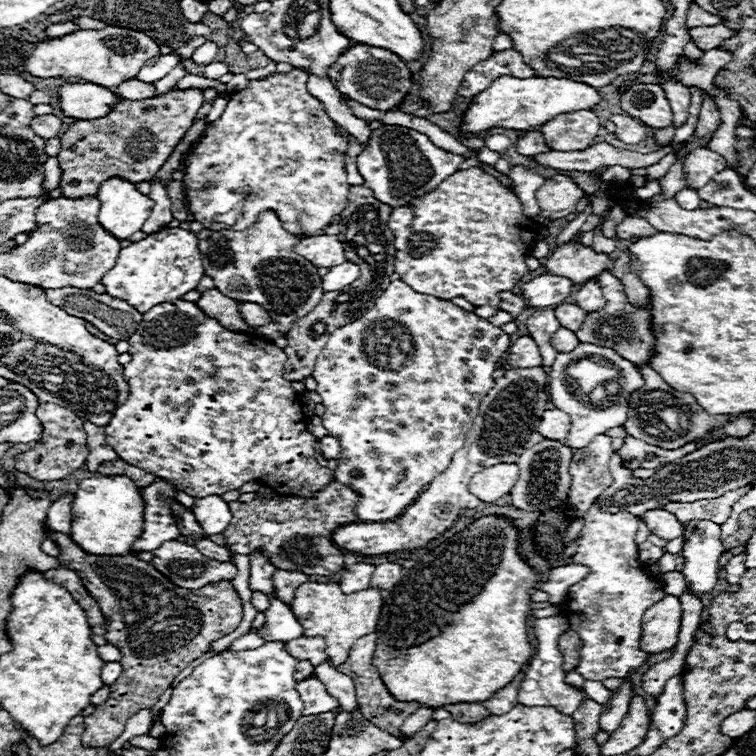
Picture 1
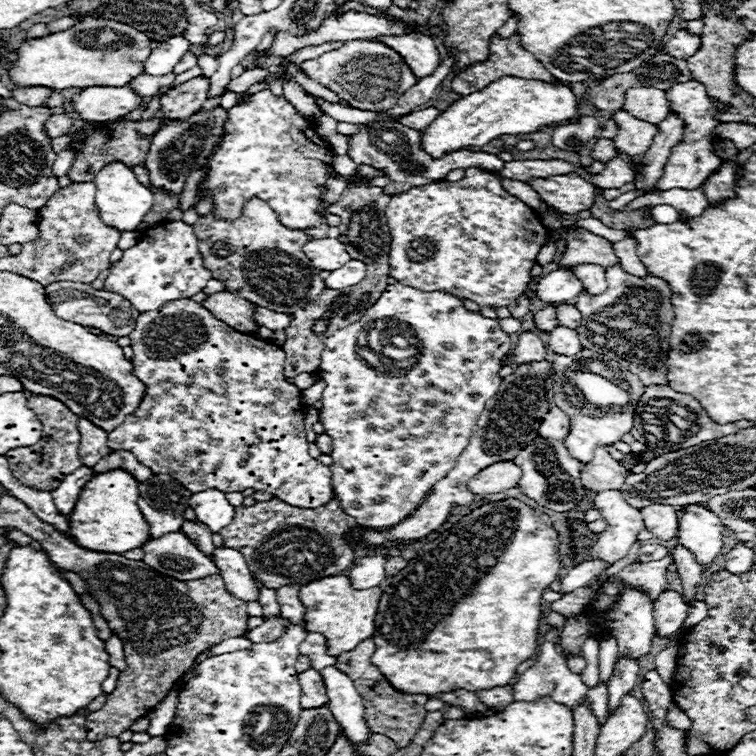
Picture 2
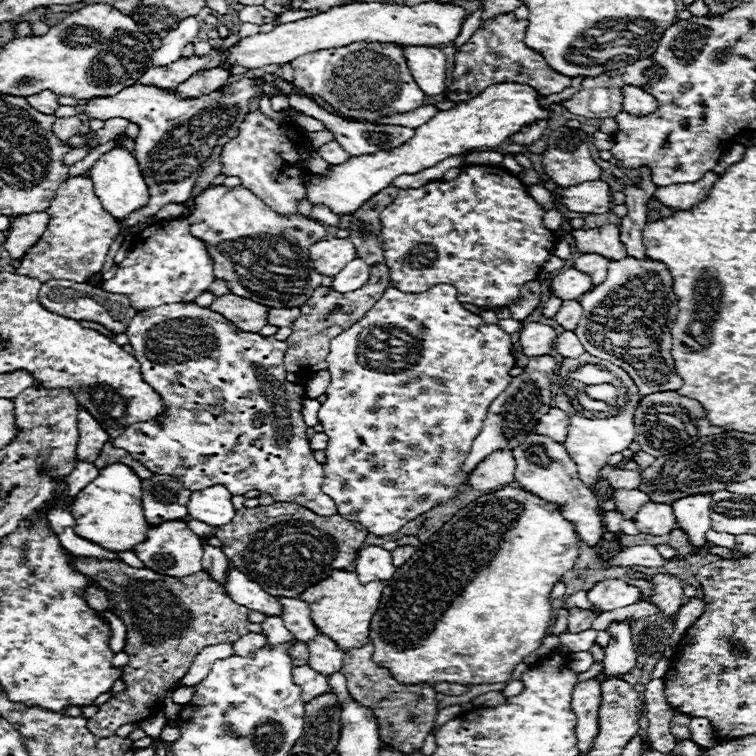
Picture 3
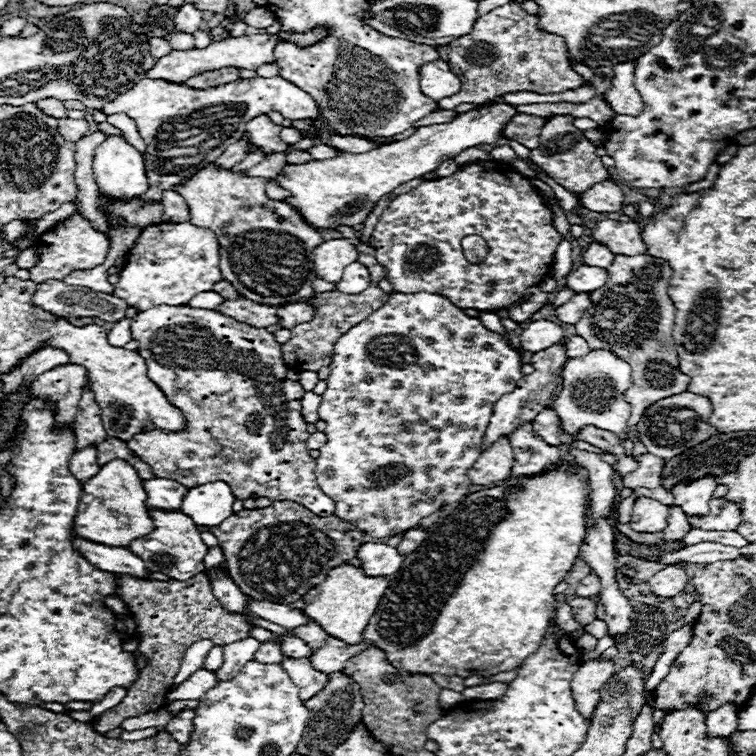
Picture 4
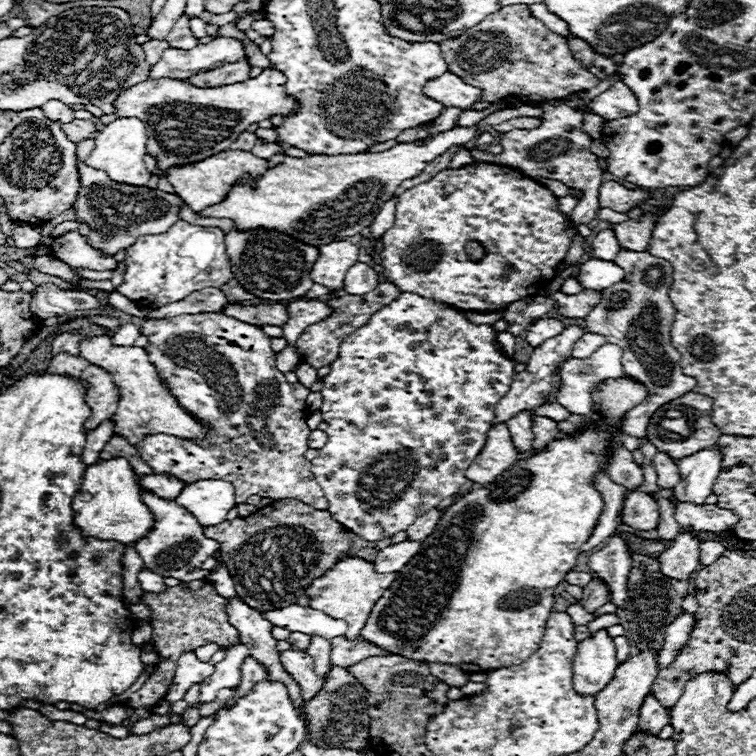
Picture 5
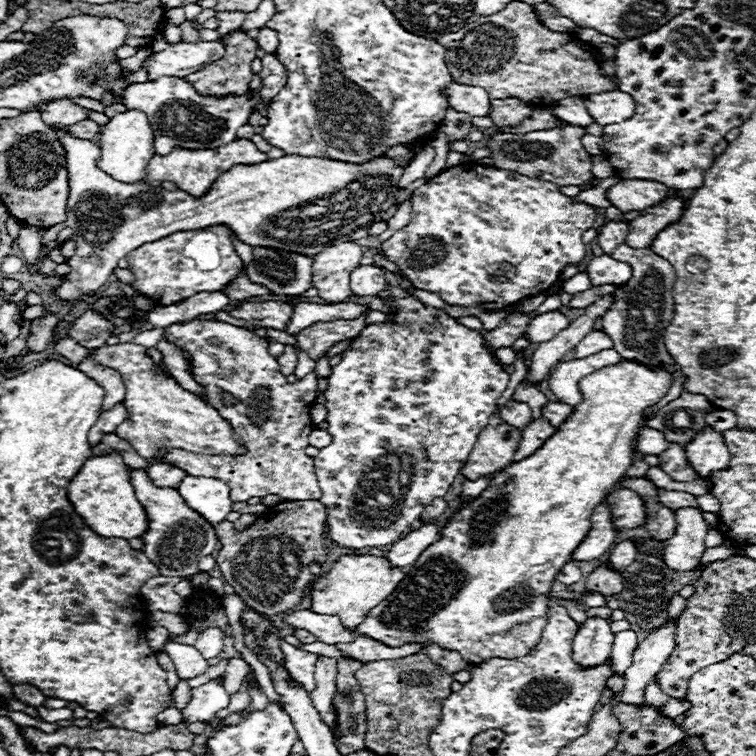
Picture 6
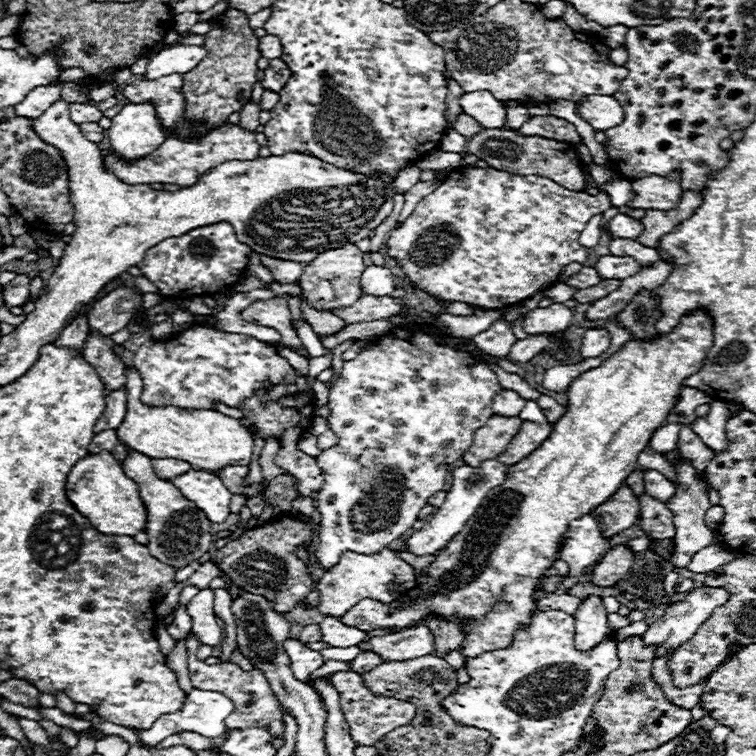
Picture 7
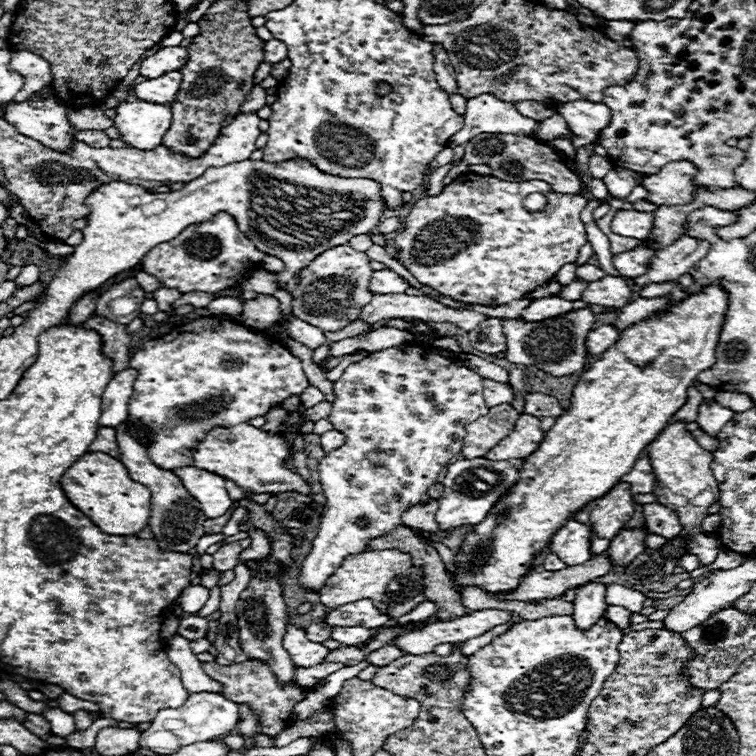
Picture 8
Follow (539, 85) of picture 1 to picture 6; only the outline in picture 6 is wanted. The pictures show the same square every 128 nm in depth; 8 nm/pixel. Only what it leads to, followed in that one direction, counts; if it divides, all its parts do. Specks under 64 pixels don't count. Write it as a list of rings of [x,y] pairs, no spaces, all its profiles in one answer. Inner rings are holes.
[[[56,128],[56,130],[60,136],[60,142],[66,148],[66,168],[70,174],[68,218],[64,224],[72,226],[76,234],[72,236],[76,242],[76,254],[70,260],[66,260],[72,272],[66,276],[66,280],[56,290],[58,300],[70,300],[70,298],[76,298],[80,294],[88,294],[100,288],[112,276],[112,270],[118,266],[120,258],[128,256],[134,248],[142,246],[144,242],[160,240],[178,230],[200,230],[206,226],[226,224],[238,234],[242,242],[250,246],[272,246],[272,248],[284,248],[290,252],[300,252],[306,256],[316,256],[316,252],[324,250],[328,244],[352,242],[352,240],[368,236],[370,226],[382,216],[382,212],[376,212],[376,204],[382,206],[384,202],[390,202],[392,186],[398,186],[404,174],[404,168],[394,164],[394,160],[388,156],[374,158],[364,164],[354,164],[354,162],[340,162],[332,158],[286,154],[278,160],[268,160],[268,162],[260,162],[252,166],[244,166],[244,164],[232,166],[212,184],[212,188],[202,198],[192,198],[190,194],[182,190],[168,192],[160,186],[152,188],[140,182],[138,184],[118,182],[96,166],[100,148],[94,142],[72,138],[62,128]]]

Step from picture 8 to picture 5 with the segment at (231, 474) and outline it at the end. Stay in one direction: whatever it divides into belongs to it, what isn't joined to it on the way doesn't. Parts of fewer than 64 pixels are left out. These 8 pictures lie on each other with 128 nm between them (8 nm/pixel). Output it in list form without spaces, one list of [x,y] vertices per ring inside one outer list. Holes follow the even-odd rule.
[[[108,334],[94,336],[88,340],[80,340],[80,358],[88,360],[102,370],[112,374],[116,386],[120,386],[120,406],[116,408],[114,434],[126,438],[130,444],[136,444],[144,436],[150,434],[172,434],[178,438],[204,438],[206,430],[198,424],[178,402],[172,398],[164,382],[158,378],[154,364],[148,360],[144,348],[136,346],[114,346]]]

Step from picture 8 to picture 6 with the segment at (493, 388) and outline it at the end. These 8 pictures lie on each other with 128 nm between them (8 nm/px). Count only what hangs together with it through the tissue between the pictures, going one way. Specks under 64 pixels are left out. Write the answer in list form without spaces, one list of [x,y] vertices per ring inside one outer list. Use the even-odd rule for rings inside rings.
[[[516,400],[508,402],[508,404],[500,410],[500,414],[502,414],[504,422],[508,422],[510,426],[514,426],[514,428],[518,428],[518,430],[522,430],[524,426],[528,426],[528,422],[532,420],[532,416],[530,416],[530,406],[524,404],[524,402],[516,402]]]

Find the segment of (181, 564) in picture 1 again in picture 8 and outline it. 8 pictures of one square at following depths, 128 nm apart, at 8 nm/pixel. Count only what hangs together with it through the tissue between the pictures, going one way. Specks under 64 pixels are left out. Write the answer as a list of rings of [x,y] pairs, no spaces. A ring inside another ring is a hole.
[[[120,424],[116,428],[116,440],[120,448],[120,462],[128,470],[130,478],[138,484],[144,484],[150,490],[150,520],[148,526],[156,538],[156,544],[160,550],[174,550],[188,554],[192,548],[196,548],[198,540],[204,536],[204,522],[208,520],[206,514],[200,510],[200,504],[186,492],[180,478],[170,470],[160,470],[150,458],[148,450],[130,434],[124,432],[126,424]]]

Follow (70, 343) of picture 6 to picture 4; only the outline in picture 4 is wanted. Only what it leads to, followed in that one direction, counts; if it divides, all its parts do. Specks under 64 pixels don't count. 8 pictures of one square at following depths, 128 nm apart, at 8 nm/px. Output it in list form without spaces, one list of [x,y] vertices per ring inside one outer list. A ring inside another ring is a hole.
[[[64,364],[64,366],[56,366],[54,370],[48,370],[44,374],[38,376],[36,382],[32,382],[30,386],[30,396],[32,398],[44,398],[46,404],[54,404],[54,420],[56,420],[56,428],[74,428],[74,418],[76,418],[76,410],[78,410],[78,402],[80,402],[80,394],[82,388],[86,384],[86,370],[78,364]]]

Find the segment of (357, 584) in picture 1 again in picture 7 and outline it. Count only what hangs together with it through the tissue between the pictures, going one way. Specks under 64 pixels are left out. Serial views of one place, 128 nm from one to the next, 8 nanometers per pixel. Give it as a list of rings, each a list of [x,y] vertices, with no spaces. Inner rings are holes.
[[[488,460],[488,462],[482,462],[480,468],[472,468],[472,466],[460,466],[452,472],[452,484],[450,484],[450,490],[446,494],[446,502],[444,506],[440,506],[440,510],[432,516],[432,520],[416,530],[408,540],[406,544],[402,546],[402,550],[408,550],[416,556],[424,556],[424,554],[434,554],[436,550],[444,548],[448,544],[448,540],[458,534],[462,530],[462,526],[470,520],[470,516],[476,512],[476,508],[480,506],[480,502],[486,498],[488,490],[492,490],[494,486],[500,486],[506,478],[506,470],[508,466],[504,466],[502,462],[498,460]]]

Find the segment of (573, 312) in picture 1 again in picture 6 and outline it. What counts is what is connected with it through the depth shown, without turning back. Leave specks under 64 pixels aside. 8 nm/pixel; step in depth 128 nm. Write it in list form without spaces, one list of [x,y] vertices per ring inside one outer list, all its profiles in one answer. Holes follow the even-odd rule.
[[[612,284],[592,286],[590,290],[584,290],[584,292],[580,292],[580,294],[574,294],[568,306],[570,306],[570,308],[582,308],[582,310],[584,310],[584,308],[592,306],[594,302],[598,302],[604,294],[612,294],[614,288],[616,288],[616,286],[612,286]]]

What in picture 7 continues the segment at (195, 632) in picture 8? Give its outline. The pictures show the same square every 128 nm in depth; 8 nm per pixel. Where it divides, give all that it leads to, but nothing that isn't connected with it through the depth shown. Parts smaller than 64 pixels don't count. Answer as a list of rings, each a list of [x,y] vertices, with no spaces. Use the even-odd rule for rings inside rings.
[[[192,634],[188,640],[188,670],[190,670],[190,680],[194,688],[204,688],[204,690],[216,690],[226,694],[236,710],[226,718],[226,726],[228,730],[232,728],[248,728],[254,724],[268,724],[272,732],[282,734],[284,732],[284,724],[282,724],[282,708],[280,702],[276,702],[276,696],[272,692],[272,688],[266,682],[266,676],[262,670],[254,668],[250,672],[240,670],[236,664],[216,664],[216,666],[208,666],[202,660],[196,658],[196,649],[200,646],[199,640]]]

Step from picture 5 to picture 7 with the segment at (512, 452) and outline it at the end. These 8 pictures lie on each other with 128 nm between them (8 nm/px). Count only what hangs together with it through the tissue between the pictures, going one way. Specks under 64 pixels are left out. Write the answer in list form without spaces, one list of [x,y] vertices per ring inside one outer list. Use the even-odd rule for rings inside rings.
[[[492,416],[480,430],[474,432],[474,442],[464,454],[464,462],[472,468],[478,468],[484,460],[494,460],[508,448],[508,442],[518,434],[522,420]]]

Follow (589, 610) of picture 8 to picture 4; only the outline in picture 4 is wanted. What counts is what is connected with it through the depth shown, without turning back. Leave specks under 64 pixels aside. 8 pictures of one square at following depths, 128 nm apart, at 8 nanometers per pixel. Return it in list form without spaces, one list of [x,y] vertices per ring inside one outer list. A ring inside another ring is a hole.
[[[590,660],[580,664],[576,676],[572,678],[572,696],[576,702],[576,710],[580,710],[584,718],[592,718],[592,712],[596,710],[600,698],[600,690],[614,672],[616,670],[612,662]]]

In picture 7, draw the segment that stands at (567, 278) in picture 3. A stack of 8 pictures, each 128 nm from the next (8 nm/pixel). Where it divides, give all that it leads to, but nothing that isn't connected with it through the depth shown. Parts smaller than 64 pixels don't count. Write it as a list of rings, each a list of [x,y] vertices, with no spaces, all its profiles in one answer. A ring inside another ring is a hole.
[[[600,256],[596,262],[596,272],[600,278],[628,278],[640,272],[640,264],[630,256]]]

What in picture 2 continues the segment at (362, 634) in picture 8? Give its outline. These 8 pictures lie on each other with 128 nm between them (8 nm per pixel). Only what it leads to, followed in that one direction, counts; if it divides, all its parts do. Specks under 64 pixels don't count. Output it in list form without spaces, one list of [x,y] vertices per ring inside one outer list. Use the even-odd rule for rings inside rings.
[[[220,546],[212,552],[212,560],[216,562],[216,566],[220,566],[220,576],[224,578],[224,584],[230,594],[244,602],[258,600],[258,590],[254,586],[252,572],[248,570],[244,556],[238,550]]]

